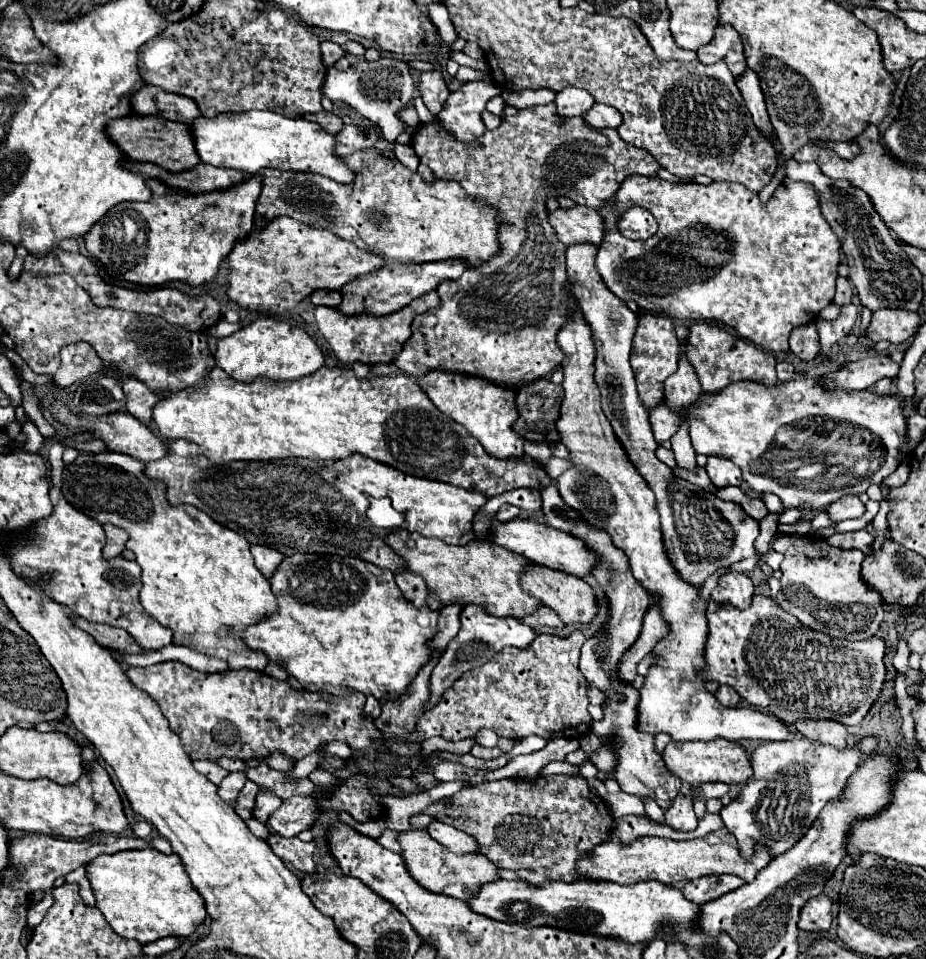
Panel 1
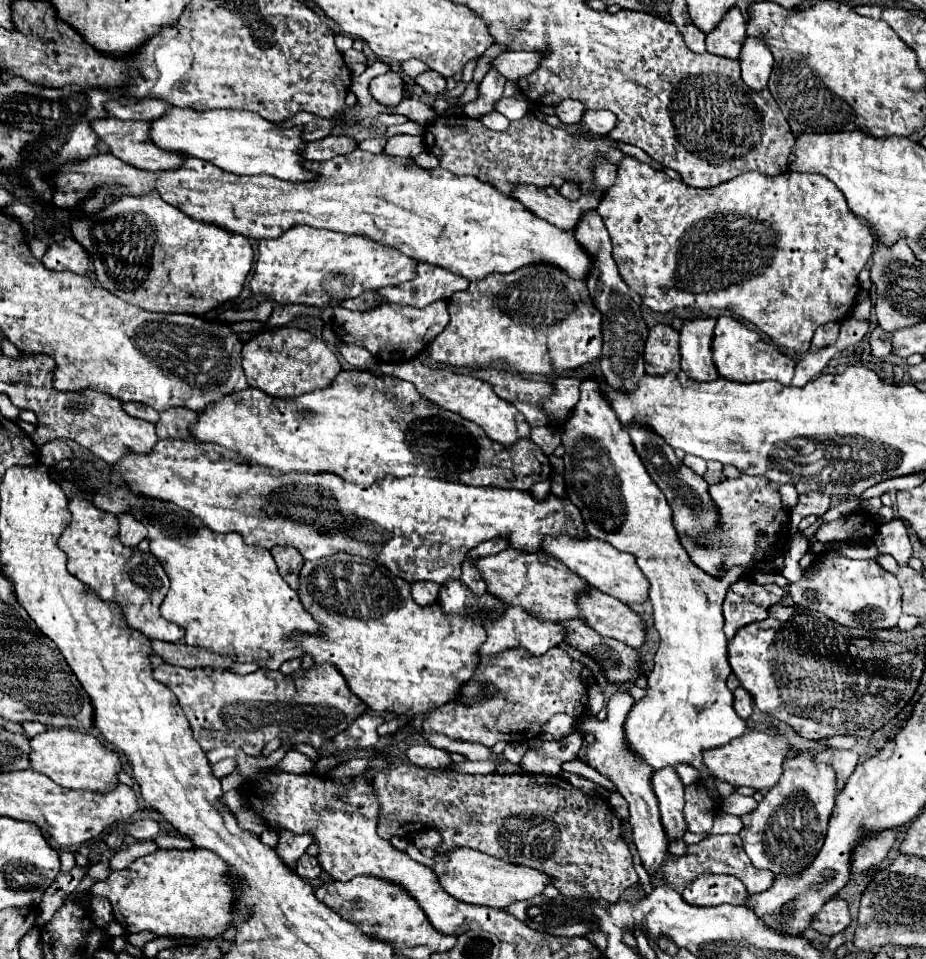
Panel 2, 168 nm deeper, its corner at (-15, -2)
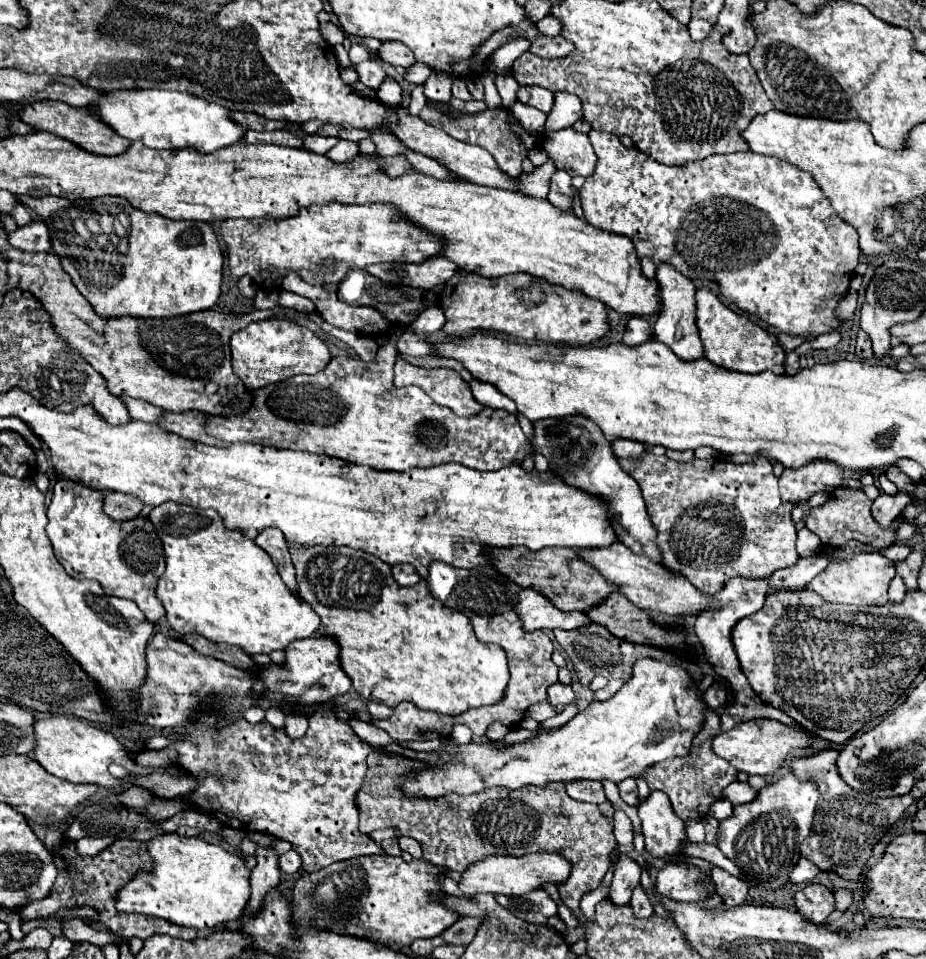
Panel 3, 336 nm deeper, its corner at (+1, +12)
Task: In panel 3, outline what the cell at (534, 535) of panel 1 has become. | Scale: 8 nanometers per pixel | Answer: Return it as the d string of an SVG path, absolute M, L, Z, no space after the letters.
M616 541L608 547L600 547L600 549L580 549L578 557L582 561L592 563L604 575L604 579L608 583L616 585L618 591L624 593L640 609L662 611L668 615L690 615L690 613L704 611L712 599L710 595L702 595L700 591L696 591L684 575L670 573L668 569L652 563L644 555L634 555L620 541Z

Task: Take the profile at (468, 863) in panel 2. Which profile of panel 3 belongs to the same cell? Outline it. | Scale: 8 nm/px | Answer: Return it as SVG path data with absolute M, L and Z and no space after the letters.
M530 853L522 857L506 857L506 855L492 855L476 861L470 865L458 881L458 887L464 895L476 893L502 893L502 895L524 895L532 889L540 889L544 883L562 883L570 875L570 863L560 857L558 853Z

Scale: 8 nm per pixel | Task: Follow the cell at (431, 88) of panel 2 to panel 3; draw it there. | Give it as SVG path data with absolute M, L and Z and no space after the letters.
M386 41L380 49L380 57L394 67L408 69L408 67L416 65L416 59L412 57L412 51L400 41Z

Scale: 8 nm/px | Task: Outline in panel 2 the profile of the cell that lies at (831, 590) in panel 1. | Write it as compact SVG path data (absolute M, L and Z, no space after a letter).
M826 553L820 555L814 563L820 565L820 573L814 579L798 581L788 587L790 597L796 605L822 611L832 621L846 627L890 629L898 623L898 617L902 613L902 589L898 585L898 579L892 573L884 571L876 561L854 561L834 553Z

